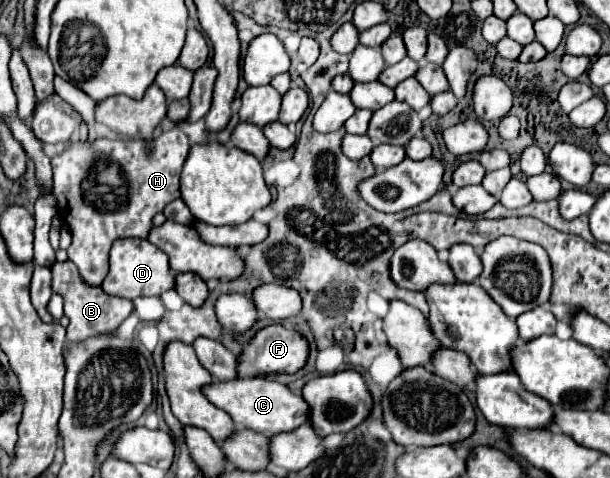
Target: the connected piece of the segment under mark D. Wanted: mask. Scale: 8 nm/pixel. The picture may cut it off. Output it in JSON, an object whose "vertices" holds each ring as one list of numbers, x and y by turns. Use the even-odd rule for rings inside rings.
{"vertices":[[118,239,114,241,110,249,110,265,108,265,108,275,102,281,104,293,118,295,124,299,136,299,142,295,154,295,158,297,166,289,174,287,174,277,170,273,168,257,156,247,150,245,150,241,140,241,140,239]]}

